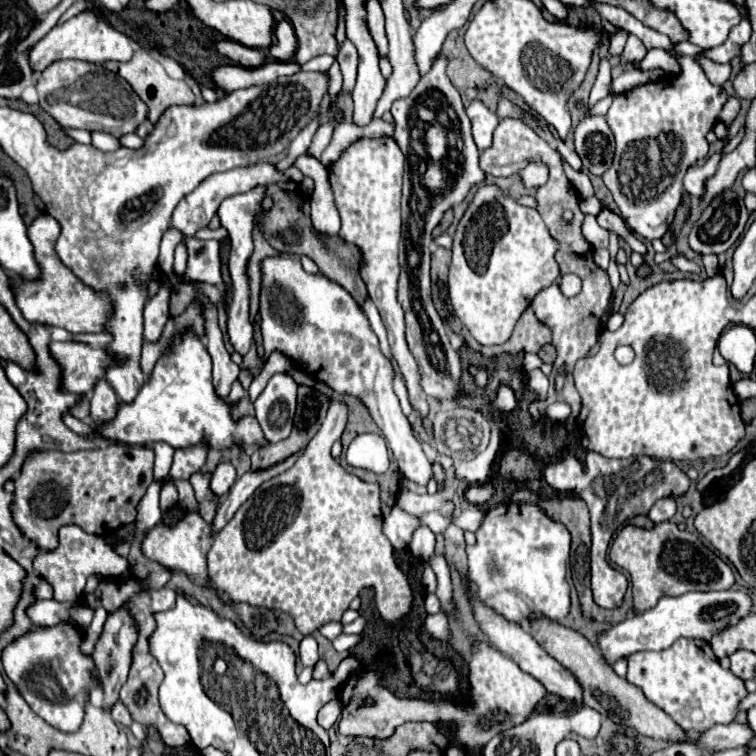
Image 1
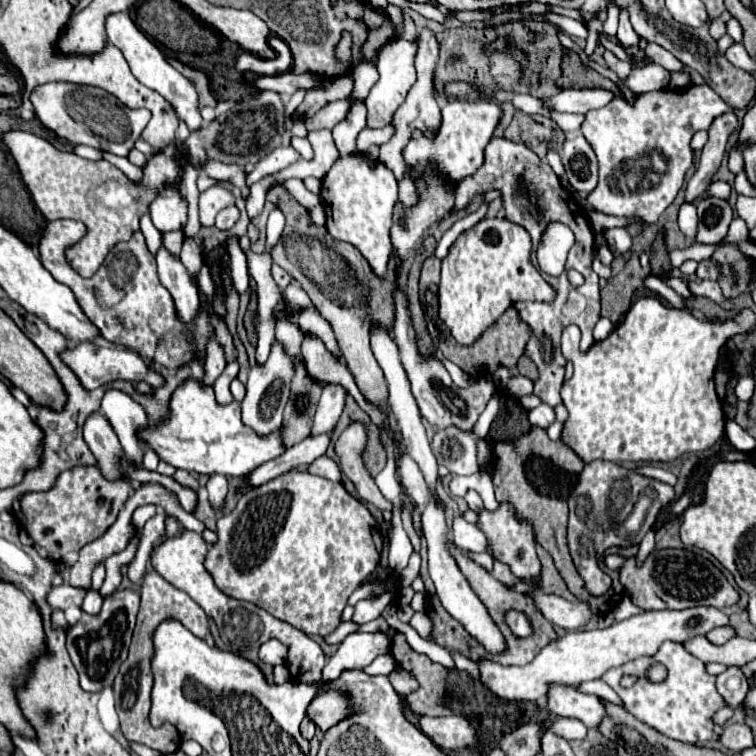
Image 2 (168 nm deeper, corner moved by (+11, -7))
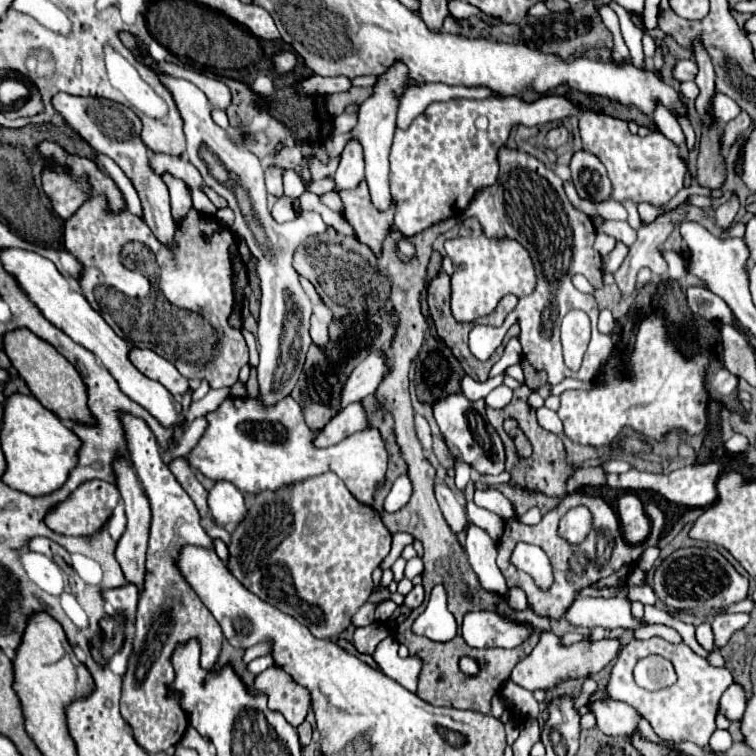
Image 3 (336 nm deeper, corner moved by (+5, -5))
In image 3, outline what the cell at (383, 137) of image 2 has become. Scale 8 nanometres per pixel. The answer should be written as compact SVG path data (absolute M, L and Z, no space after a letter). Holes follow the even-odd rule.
M421 84L413 86L405 92L397 112L397 128L407 128L425 108L435 100L451 100L451 98L485 98L497 96L489 88L463 88L463 86L447 86L447 84Z

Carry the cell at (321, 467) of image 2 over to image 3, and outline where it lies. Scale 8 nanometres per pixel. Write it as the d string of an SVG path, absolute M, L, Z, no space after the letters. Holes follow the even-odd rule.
M227 398L215 412L207 414L207 430L203 434L203 438L199 440L199 444L195 446L195 450L191 450L189 456L189 464L195 466L197 470L201 470L207 478L211 478L213 482L217 480L227 480L231 484L235 484L241 492L247 494L259 494L263 490L279 490L285 486L291 486L295 482L319 476L323 472L335 472L345 486L349 488L349 492L367 506L373 506L373 496L377 492L379 486L383 486L385 482L385 472L387 472L387 450L385 450L385 442L379 434L379 430L371 428L365 432L357 432L345 440L341 440L335 446L327 446L327 448L317 448L313 444L315 436L319 434L319 430L311 430L305 420L303 420L303 412L301 406L291 398L283 398L279 400L279 404L271 406L271 408L263 408L263 404L259 404L259 398Z

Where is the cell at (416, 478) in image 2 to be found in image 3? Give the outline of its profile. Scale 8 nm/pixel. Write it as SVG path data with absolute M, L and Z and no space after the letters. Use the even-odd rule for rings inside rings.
M441 482L435 484L435 496L437 496L437 502L441 506L441 512L449 524L449 528L455 532L455 534L461 534L467 530L469 526L469 520L467 520L467 514L465 514L465 508L457 502L455 494Z

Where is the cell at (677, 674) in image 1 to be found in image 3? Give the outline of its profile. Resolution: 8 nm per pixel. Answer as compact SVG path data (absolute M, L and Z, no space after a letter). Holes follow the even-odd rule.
M649 638L649 640L631 640L619 654L617 664L613 666L611 678L607 682L609 696L617 702L625 702L633 708L639 710L639 714L653 726L655 734L661 736L663 740L673 740L673 742L693 742L701 748L709 744L711 734L715 732L715 716L719 710L719 698L721 694L733 684L733 676L727 668L713 668L707 664L705 658L697 656L687 644L669 644L663 638ZM649 654L659 654L667 658L675 672L677 672L677 682L669 688L661 688L657 692L639 688L633 680L633 668L635 664L649 656Z

